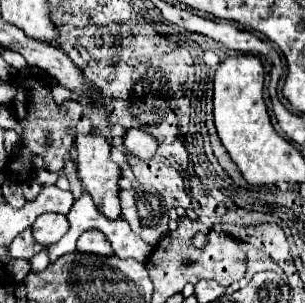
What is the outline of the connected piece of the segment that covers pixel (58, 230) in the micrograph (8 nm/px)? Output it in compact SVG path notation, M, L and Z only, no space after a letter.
M44 213L42 217L38 217L34 221L32 231L34 231L34 239L40 245L58 243L66 235L66 231L68 231L68 219L66 219L66 215Z

